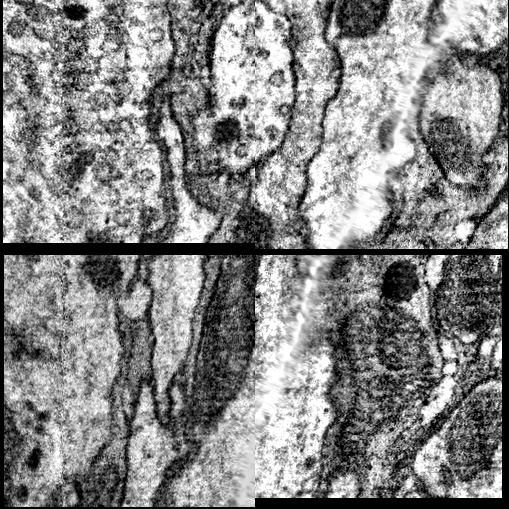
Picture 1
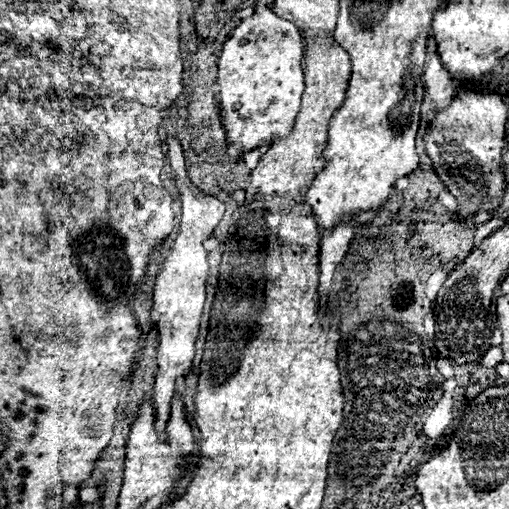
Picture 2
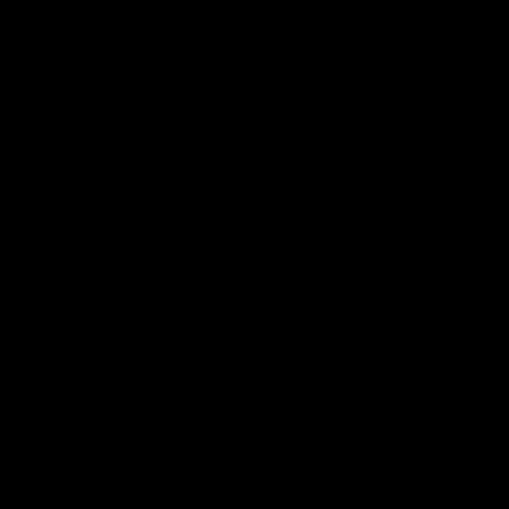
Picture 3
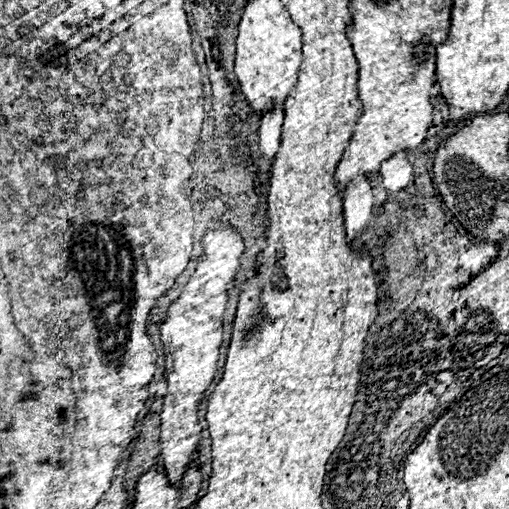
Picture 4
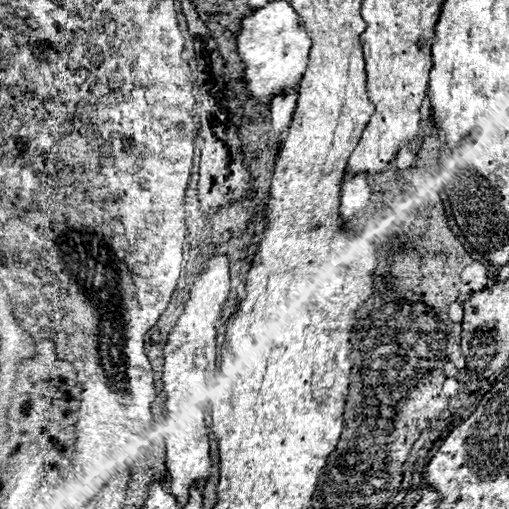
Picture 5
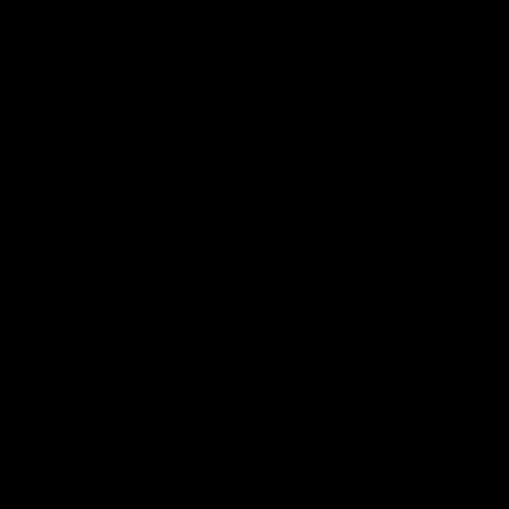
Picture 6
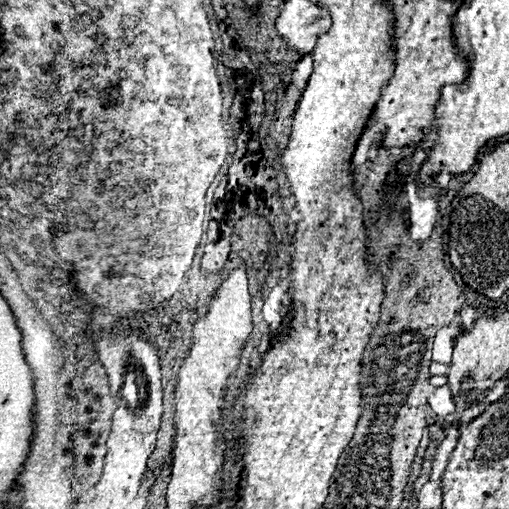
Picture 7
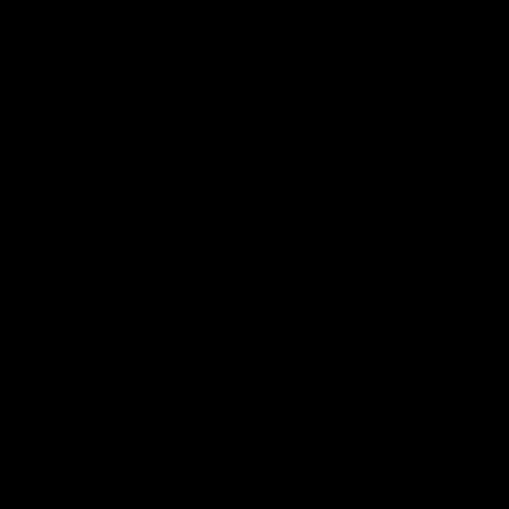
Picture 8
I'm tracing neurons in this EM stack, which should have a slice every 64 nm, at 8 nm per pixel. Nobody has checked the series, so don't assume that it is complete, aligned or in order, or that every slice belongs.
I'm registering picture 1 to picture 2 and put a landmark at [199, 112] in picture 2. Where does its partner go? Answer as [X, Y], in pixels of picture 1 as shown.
[201, 104]

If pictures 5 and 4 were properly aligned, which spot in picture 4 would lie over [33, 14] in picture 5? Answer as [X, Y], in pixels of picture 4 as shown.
[39, 16]

